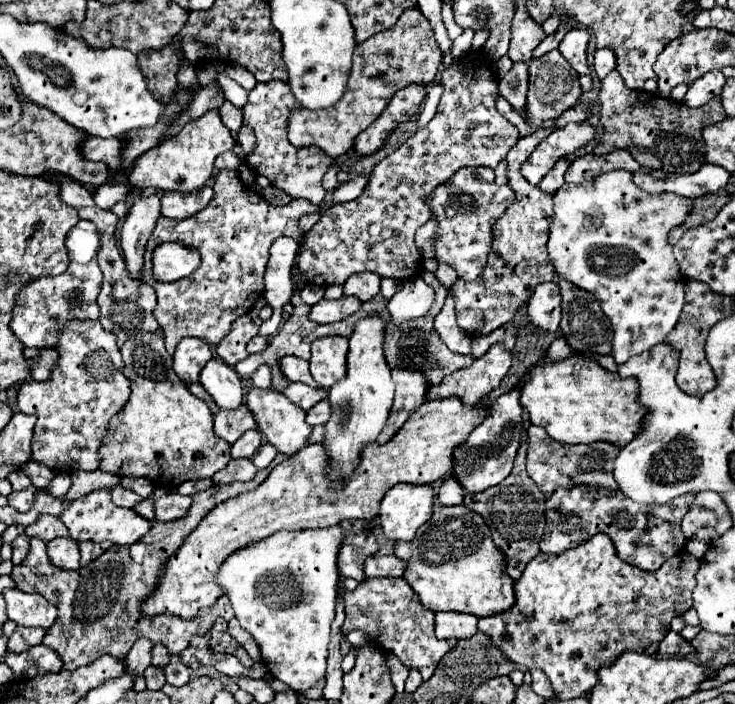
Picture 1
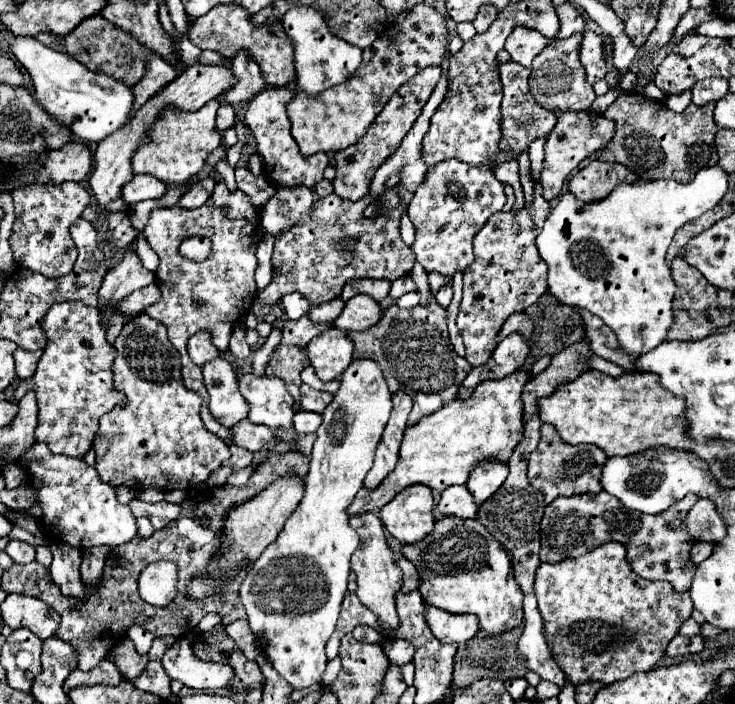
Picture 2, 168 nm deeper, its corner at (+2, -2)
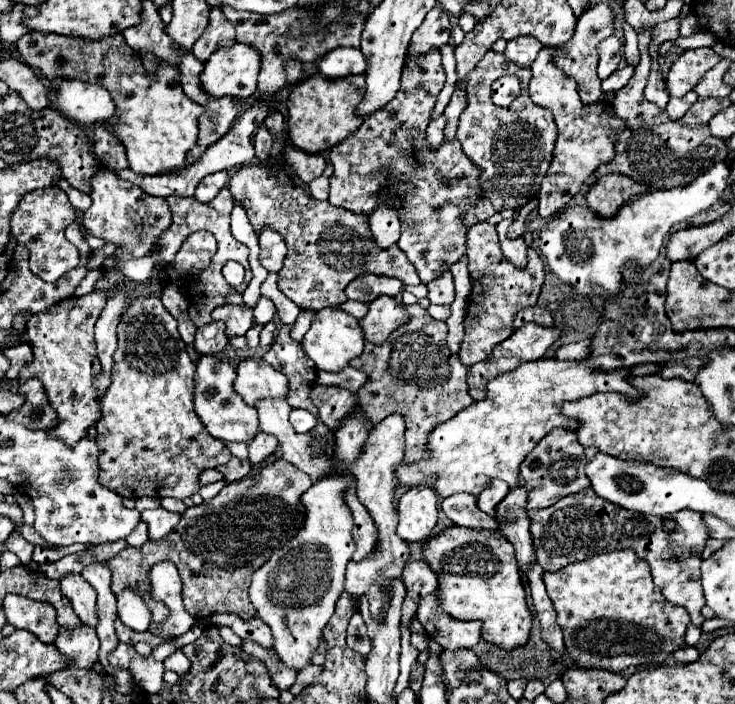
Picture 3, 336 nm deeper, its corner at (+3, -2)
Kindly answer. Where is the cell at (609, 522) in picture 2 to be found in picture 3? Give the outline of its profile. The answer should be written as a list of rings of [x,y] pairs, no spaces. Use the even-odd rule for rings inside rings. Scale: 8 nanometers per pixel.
[[[584,489],[560,499],[552,507],[530,511],[530,533],[534,537],[538,563],[544,571],[558,571],[568,563],[584,561],[614,549],[636,551],[636,555],[640,555],[640,559],[650,565],[654,583],[660,591],[664,591],[664,597],[674,605],[686,607],[692,623],[700,627],[704,621],[700,615],[700,609],[704,607],[704,595],[700,587],[700,553],[708,539],[708,529],[702,523],[702,515],[692,509],[682,509],[670,517],[678,523],[678,527],[676,531],[666,533],[662,529],[660,517],[646,517],[636,511],[616,507],[614,503],[598,497],[592,489]]]

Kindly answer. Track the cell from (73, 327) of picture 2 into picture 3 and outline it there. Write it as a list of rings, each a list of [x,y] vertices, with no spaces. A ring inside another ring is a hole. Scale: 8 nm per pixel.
[[[94,289],[88,295],[64,299],[64,303],[56,303],[56,307],[48,307],[48,311],[40,315],[32,315],[26,323],[34,359],[20,371],[20,383],[32,377],[42,381],[48,403],[56,411],[56,425],[46,433],[68,447],[74,447],[102,415],[98,389],[94,385],[96,377],[102,373],[96,357],[94,323],[100,317],[106,297],[104,291]]]

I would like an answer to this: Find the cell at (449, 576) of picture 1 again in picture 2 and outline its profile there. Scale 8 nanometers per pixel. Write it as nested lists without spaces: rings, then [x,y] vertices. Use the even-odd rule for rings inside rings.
[[[443,517],[435,523],[431,535],[413,545],[403,545],[401,551],[421,575],[419,593],[427,605],[453,615],[473,613],[481,629],[489,635],[505,633],[521,625],[523,595],[515,577],[511,577],[511,559],[477,519]]]

